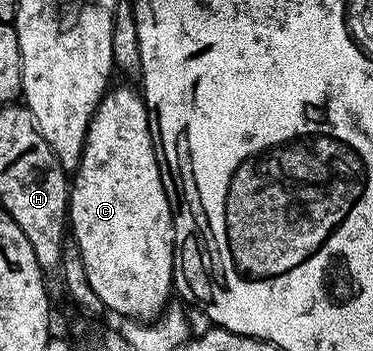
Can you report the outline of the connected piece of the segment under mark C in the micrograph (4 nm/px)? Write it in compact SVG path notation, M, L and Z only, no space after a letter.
M130 88L107 91L94 112L84 142L84 154L69 185L68 228L73 243L80 246L92 290L96 290L103 309L111 308L122 318L139 322L149 322L166 311L172 300L170 292L174 288L176 263L174 212L154 153L150 122L146 102L135 89L134 92Z

